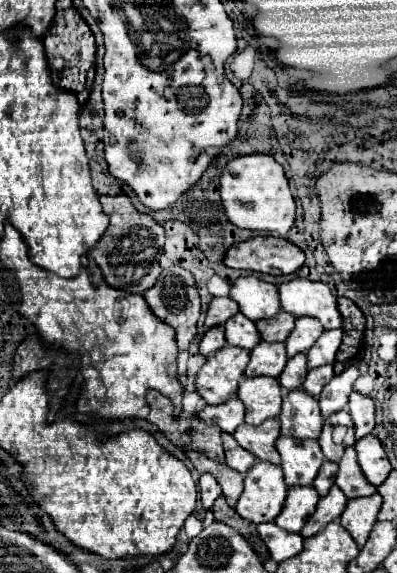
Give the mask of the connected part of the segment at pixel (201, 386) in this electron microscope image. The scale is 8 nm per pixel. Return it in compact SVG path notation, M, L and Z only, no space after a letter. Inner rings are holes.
M223 346L199 370L195 390L207 404L221 404L237 394L239 380L243 378L249 352L243 348Z

